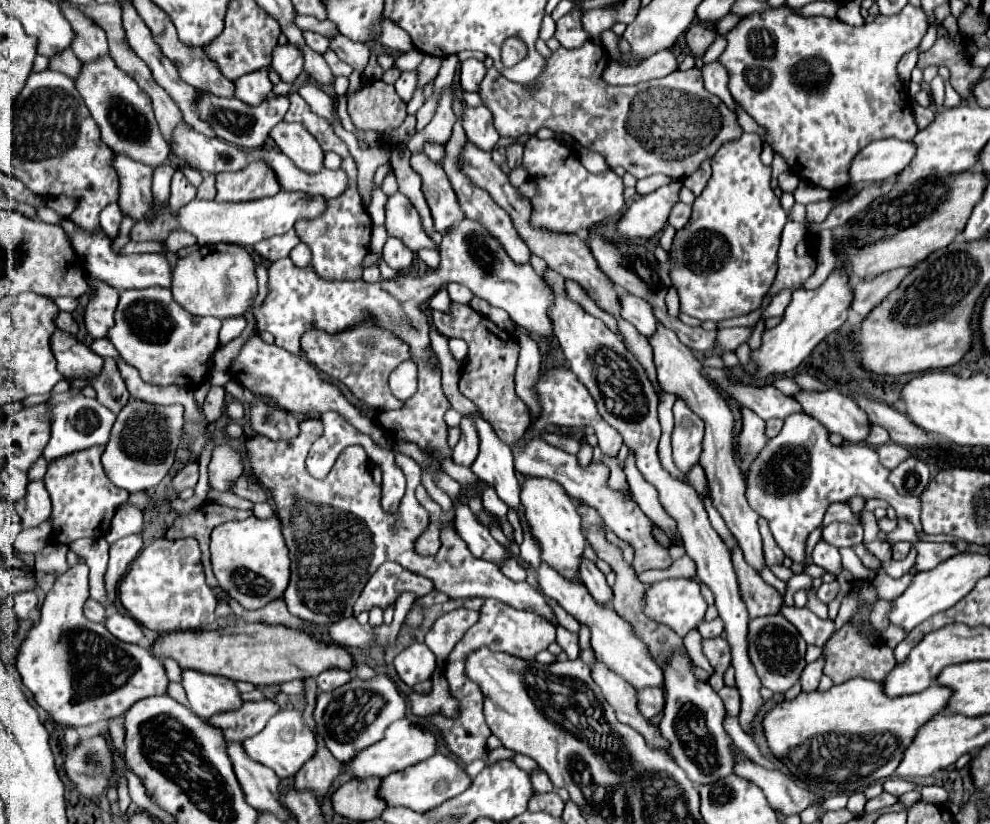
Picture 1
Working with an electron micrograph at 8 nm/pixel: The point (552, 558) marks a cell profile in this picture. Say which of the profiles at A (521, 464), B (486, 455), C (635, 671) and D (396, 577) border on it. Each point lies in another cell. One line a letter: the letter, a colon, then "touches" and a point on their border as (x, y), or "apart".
A: touches (556, 483)
B: touches (520, 499)
C: touches (557, 571)
D: apart

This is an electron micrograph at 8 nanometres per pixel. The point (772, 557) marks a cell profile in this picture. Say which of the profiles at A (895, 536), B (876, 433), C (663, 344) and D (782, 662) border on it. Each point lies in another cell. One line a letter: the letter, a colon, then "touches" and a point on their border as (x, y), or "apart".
A: apart
B: apart
C: touches (762, 541)
D: apart

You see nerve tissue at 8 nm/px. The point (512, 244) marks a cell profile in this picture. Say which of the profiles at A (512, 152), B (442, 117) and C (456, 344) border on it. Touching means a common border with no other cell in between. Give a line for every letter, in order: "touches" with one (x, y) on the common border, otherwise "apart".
A: apart
B: touches (455, 121)
C: apart

